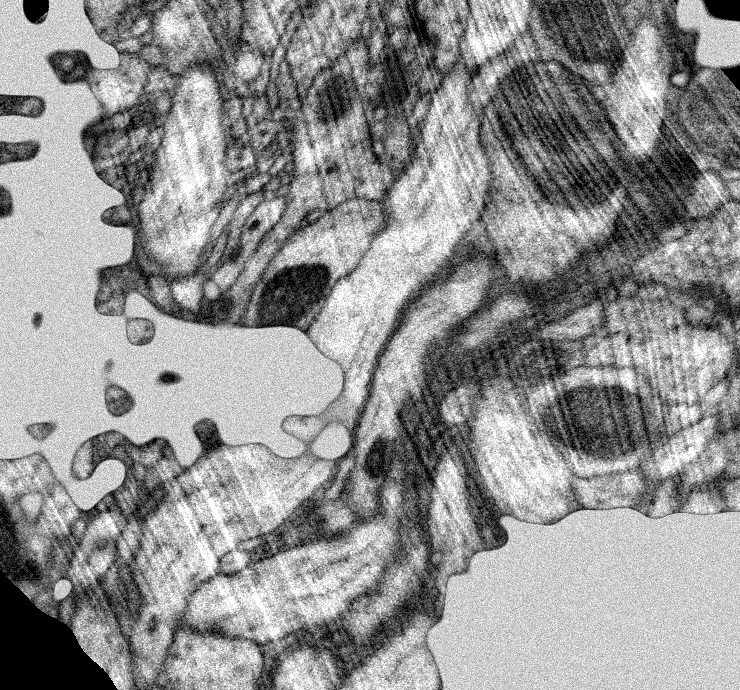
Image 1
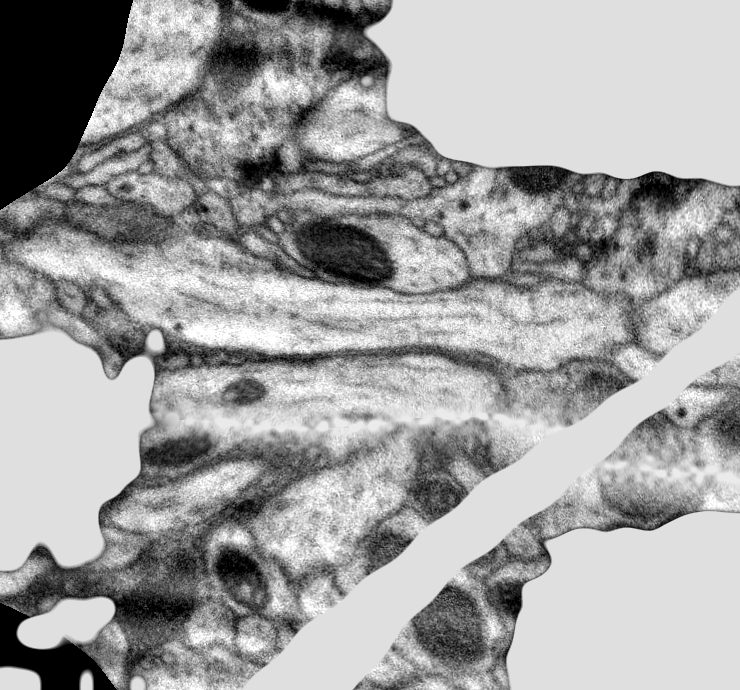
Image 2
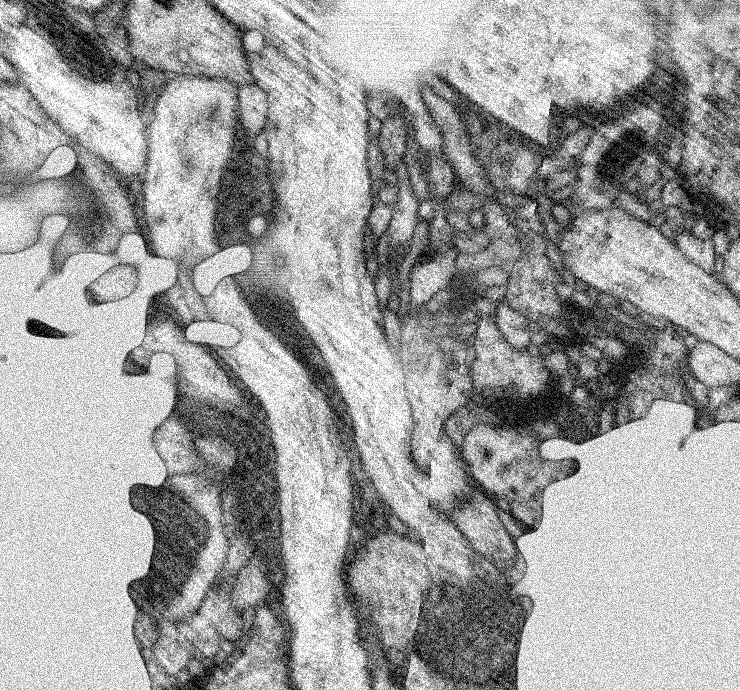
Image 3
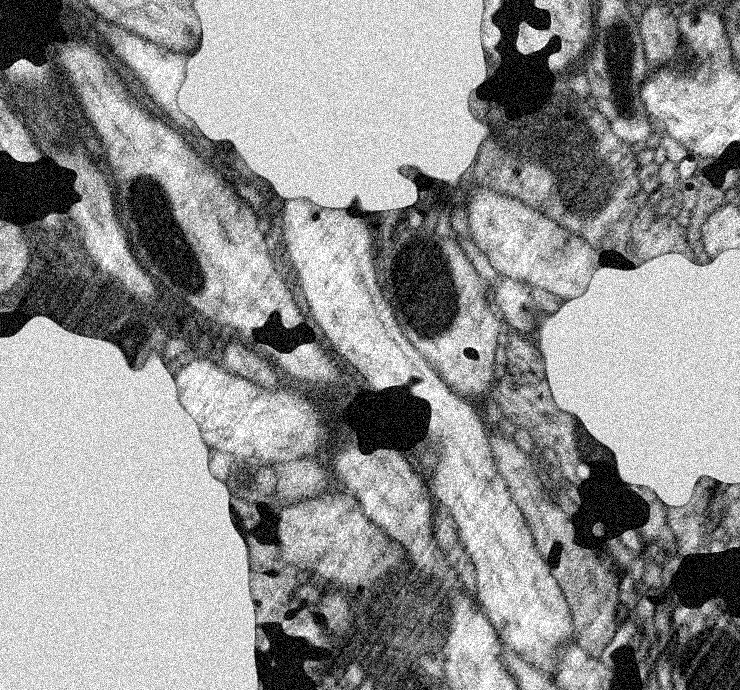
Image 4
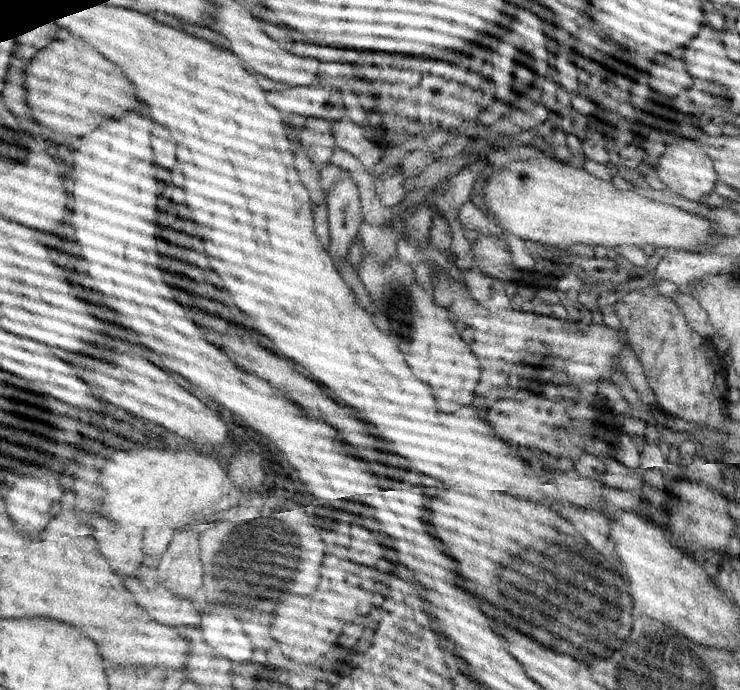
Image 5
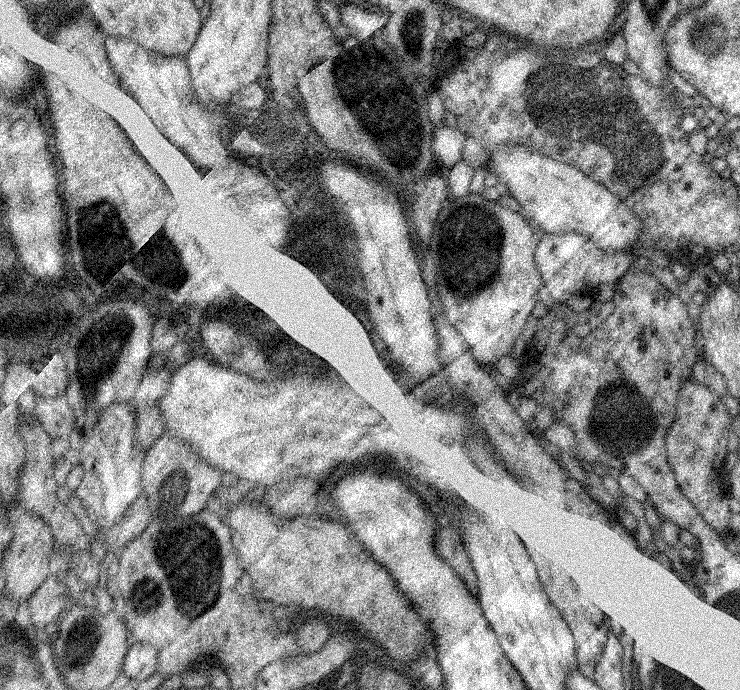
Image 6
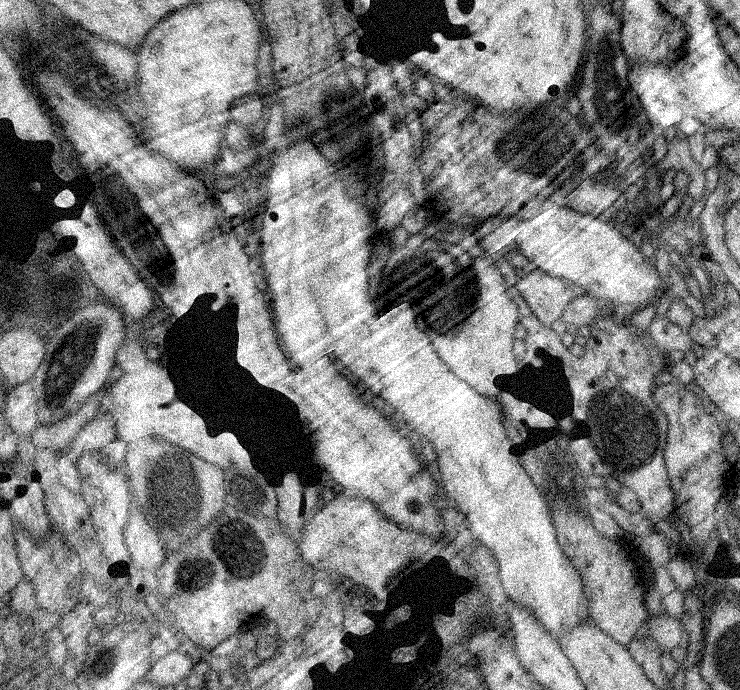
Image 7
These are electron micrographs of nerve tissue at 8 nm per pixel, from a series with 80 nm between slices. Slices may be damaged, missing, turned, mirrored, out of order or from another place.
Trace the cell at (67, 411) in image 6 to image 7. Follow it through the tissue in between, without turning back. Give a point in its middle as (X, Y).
(22, 409)

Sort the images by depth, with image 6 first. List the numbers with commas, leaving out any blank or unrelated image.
6, 4, 7, 2, 1, 5, 3

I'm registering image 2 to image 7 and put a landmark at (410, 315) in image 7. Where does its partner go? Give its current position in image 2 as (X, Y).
(347, 289)

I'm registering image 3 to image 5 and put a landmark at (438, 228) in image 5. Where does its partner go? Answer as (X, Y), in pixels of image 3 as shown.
(478, 285)

